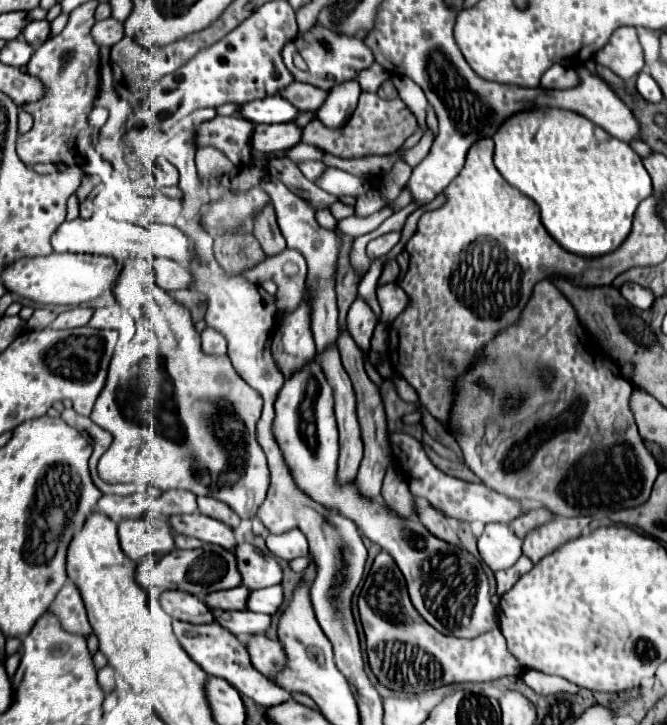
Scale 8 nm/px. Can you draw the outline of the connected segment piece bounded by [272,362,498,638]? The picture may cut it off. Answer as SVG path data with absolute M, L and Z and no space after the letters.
M316 362L306 364L284 382L274 408L276 418L272 424L272 434L282 450L284 464L292 472L296 488L314 502L344 512L344 516L356 522L364 536L382 546L396 560L408 582L408 594L416 612L434 630L444 636L476 638L498 626L496 610L490 604L488 578L480 560L462 548L452 548L450 544L444 544L444 540L430 536L418 518L398 518L386 506L362 498L354 484L348 484L344 490L336 486L338 428L334 400L332 388L328 388L328 382L324 380L320 368L316 368Z

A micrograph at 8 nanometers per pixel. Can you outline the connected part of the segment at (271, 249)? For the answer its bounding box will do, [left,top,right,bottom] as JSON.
[254,204,286,254]

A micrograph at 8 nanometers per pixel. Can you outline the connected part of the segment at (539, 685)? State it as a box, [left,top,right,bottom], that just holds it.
[522,670,578,696]

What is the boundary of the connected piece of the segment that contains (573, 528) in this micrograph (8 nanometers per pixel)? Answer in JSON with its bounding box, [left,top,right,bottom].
[522,518,588,564]

